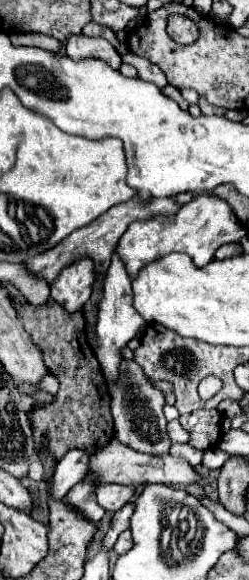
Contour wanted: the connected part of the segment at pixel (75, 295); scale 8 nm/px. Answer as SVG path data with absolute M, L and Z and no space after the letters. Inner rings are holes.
M79 259L61 271L51 287L51 299L61 303L61 307L69 313L81 311L83 305L91 299L93 279L93 265L87 259Z

